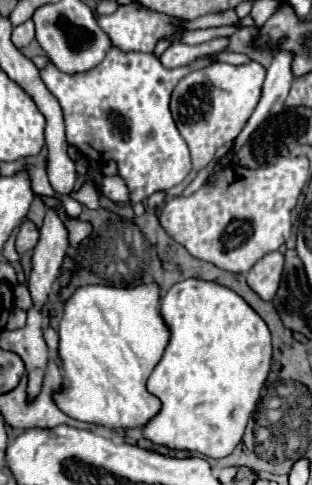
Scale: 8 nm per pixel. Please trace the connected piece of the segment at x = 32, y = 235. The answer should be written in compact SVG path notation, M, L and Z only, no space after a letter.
M26 221L26 223L20 227L20 233L16 235L16 251L18 251L18 253L32 251L36 243L38 243L38 229L34 227L32 221Z

